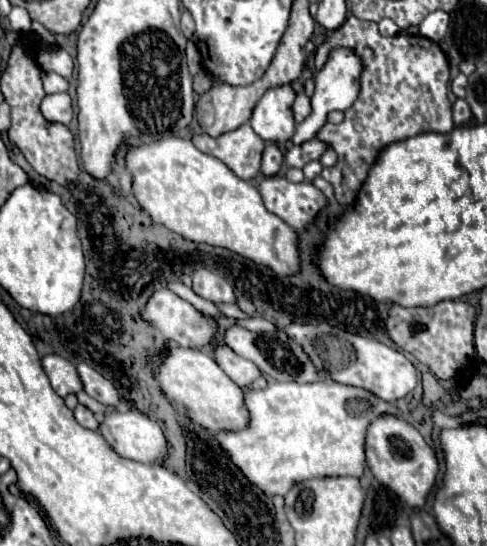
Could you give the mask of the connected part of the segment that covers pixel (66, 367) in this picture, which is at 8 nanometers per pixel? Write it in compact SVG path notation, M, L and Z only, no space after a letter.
M49 354L49 356L45 356L41 360L41 364L43 364L43 370L45 370L53 390L59 396L77 394L83 388L81 380L77 376L77 370L69 360L65 360L65 358L57 356L57 354Z

